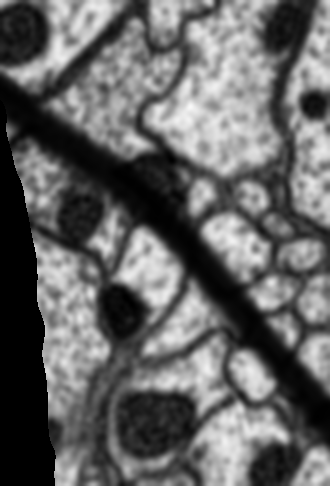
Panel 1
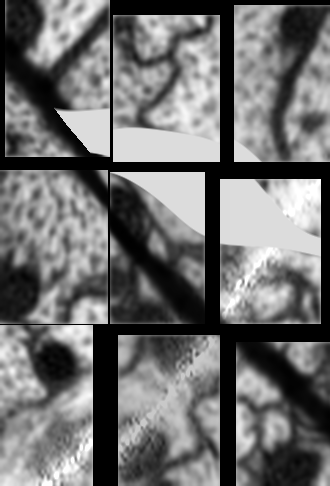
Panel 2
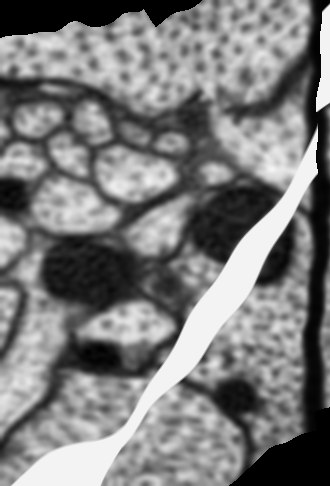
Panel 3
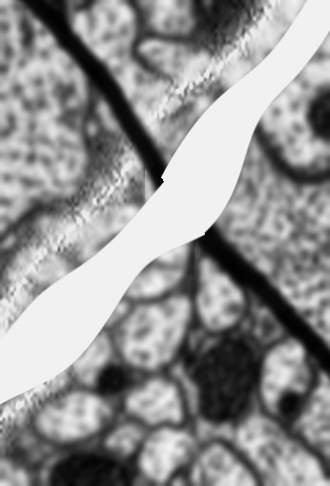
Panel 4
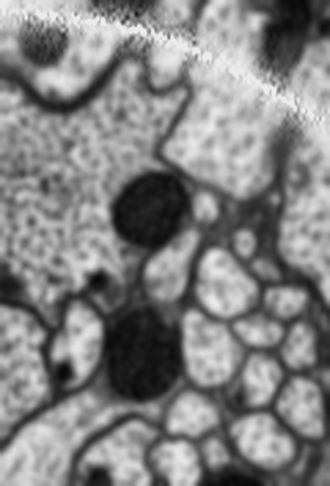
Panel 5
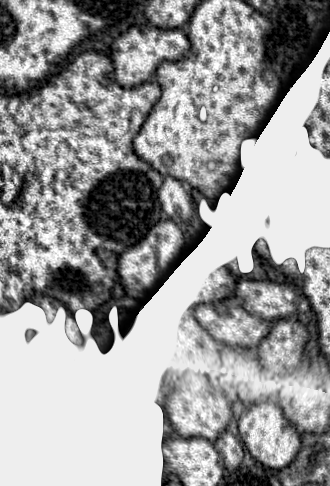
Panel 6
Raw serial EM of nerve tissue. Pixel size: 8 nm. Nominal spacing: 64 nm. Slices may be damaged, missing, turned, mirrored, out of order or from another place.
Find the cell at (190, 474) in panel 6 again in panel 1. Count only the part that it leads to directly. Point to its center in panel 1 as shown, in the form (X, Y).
(256, 373)

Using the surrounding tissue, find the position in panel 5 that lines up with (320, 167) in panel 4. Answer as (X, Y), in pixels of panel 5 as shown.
(46, 96)

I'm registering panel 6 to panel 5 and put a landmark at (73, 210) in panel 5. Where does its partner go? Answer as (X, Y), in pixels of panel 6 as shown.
(33, 200)

